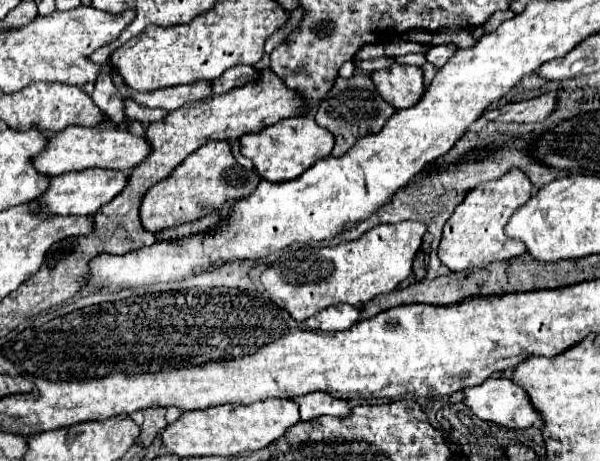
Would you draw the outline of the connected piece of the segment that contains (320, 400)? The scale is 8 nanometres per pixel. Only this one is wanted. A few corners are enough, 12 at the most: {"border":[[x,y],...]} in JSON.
{"border":[[324,392],[292,398],[300,420],[348,416],[350,406]]}

